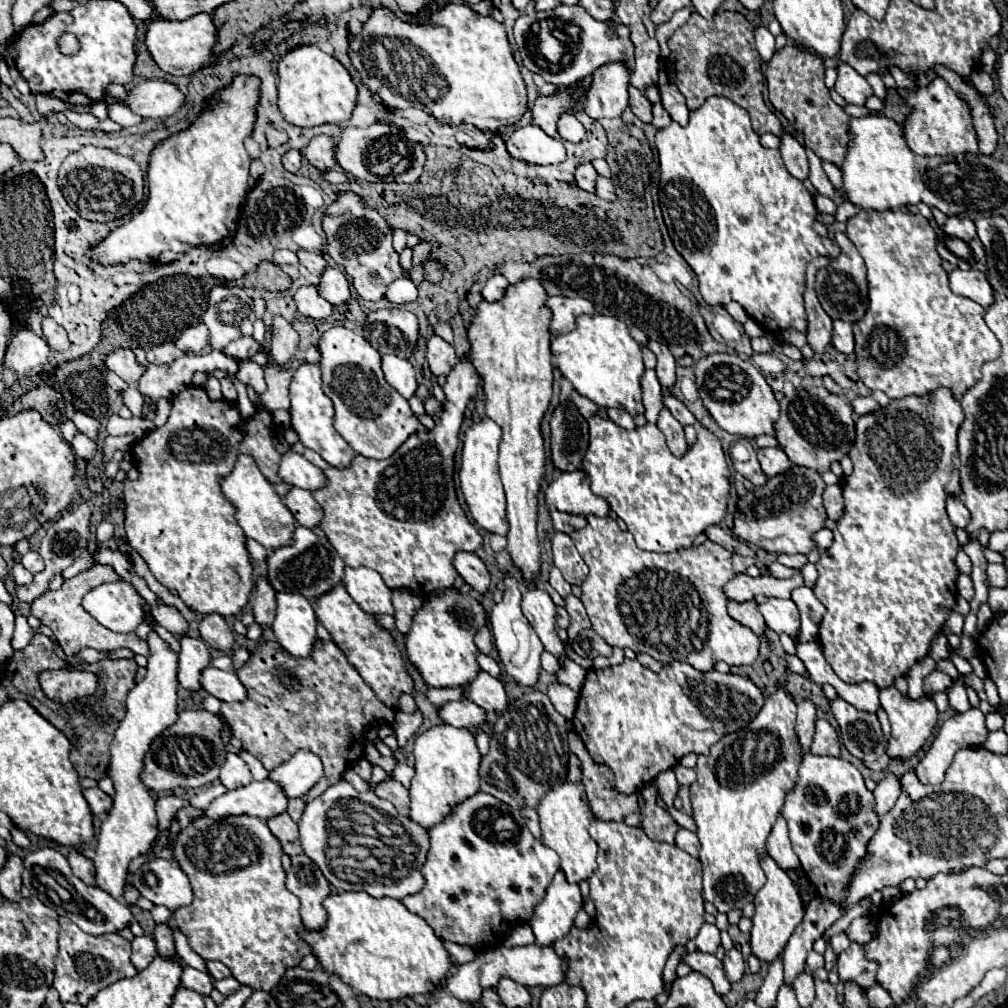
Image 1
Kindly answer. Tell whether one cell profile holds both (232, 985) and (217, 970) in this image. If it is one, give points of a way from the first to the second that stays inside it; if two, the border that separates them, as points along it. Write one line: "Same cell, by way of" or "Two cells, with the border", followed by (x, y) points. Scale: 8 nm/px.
Two cells, with the border (214, 981), (222, 980), (223, 978), (228, 978), (229, 976), (232, 976)

